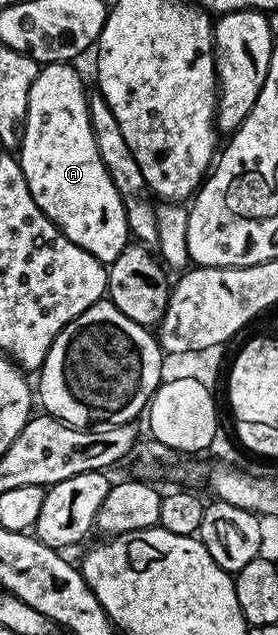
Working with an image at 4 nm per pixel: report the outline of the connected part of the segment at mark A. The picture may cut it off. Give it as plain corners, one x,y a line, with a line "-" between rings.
72,63
46,64
38,71
35,82
31,82
19,159
23,174
27,174
27,186
31,190
31,198
35,198
35,206
39,206
39,210
43,210
43,214
51,218
51,222
55,222
61,233
75,242
75,246
83,246
87,254
108,266
131,243
127,214
123,210
123,198
119,198
119,190
115,190
115,182
111,182
107,166
103,166
103,158
99,158
99,146
95,146
95,134
91,130
87,87
73,67

